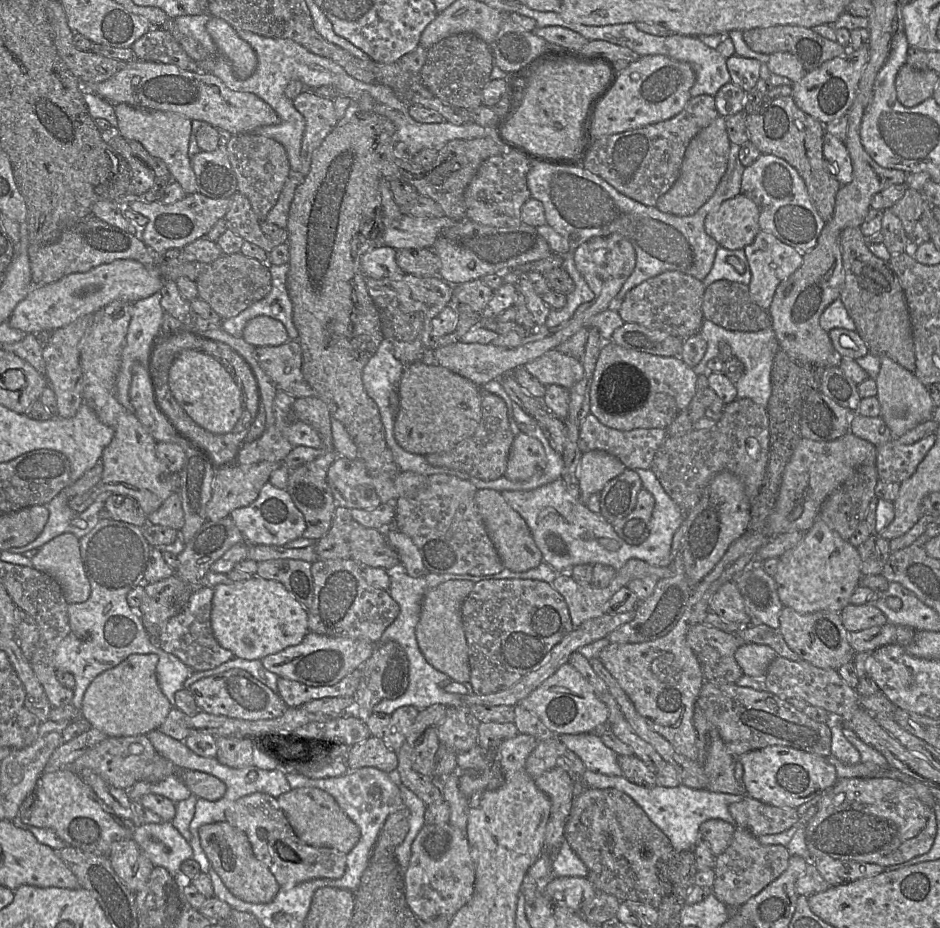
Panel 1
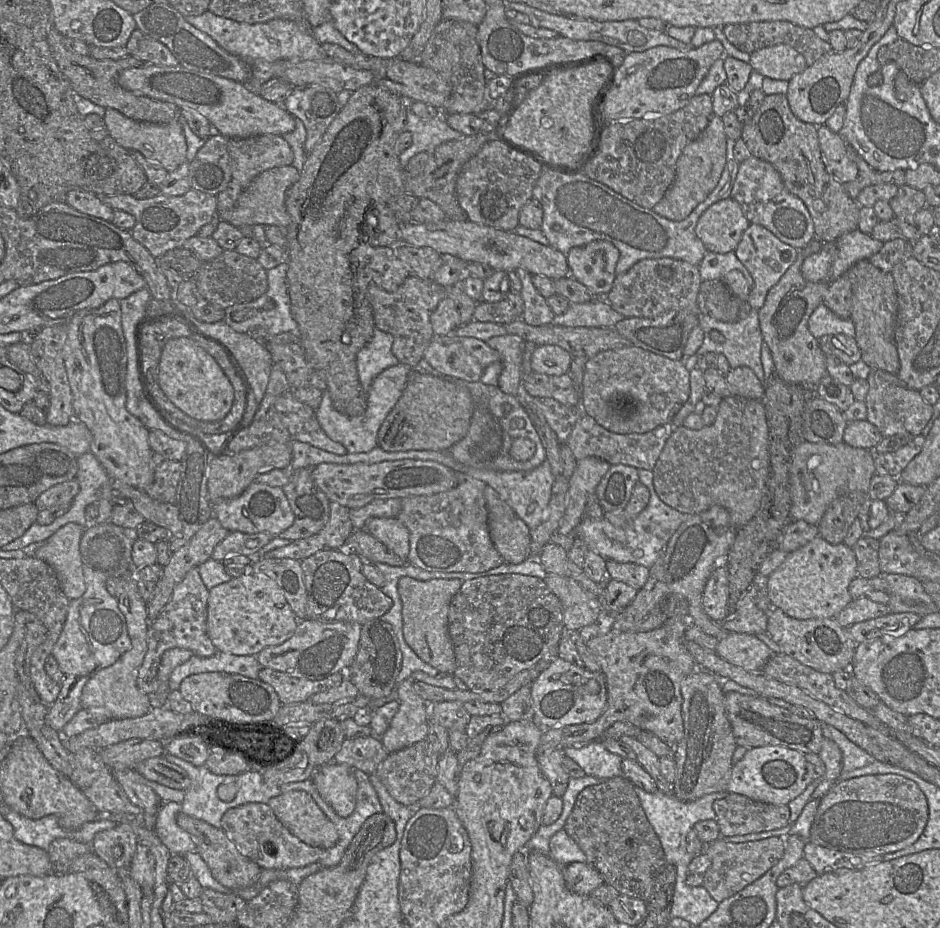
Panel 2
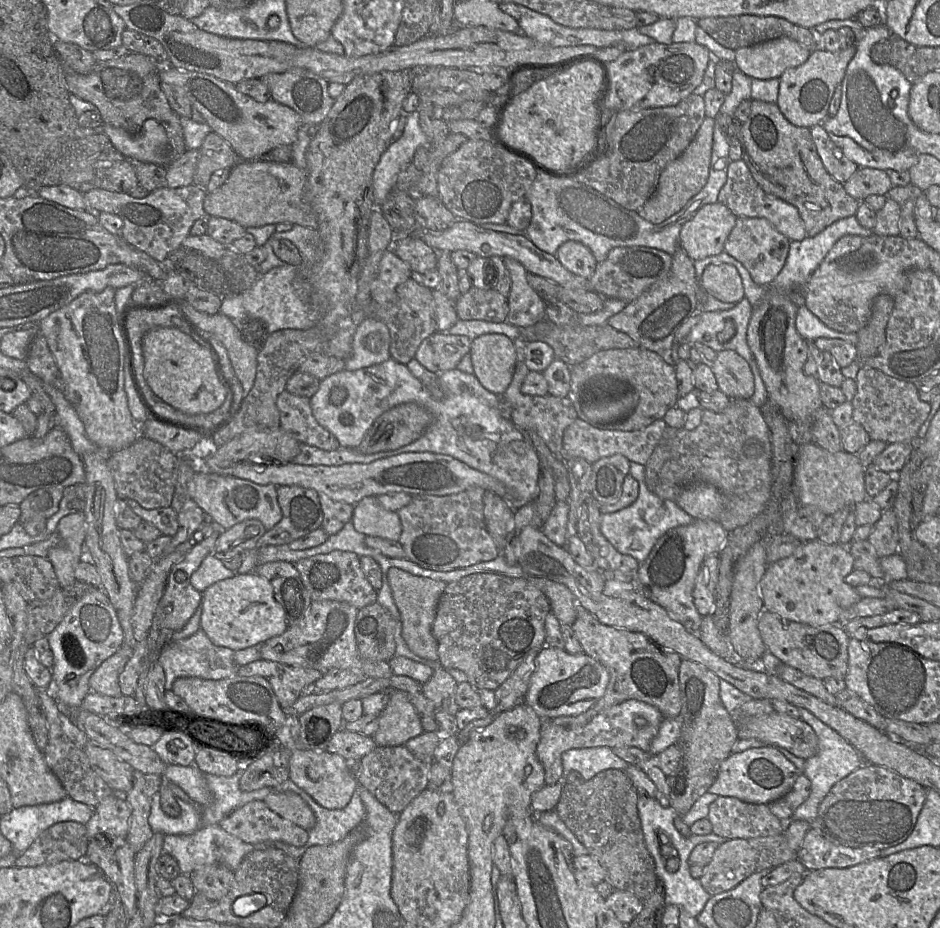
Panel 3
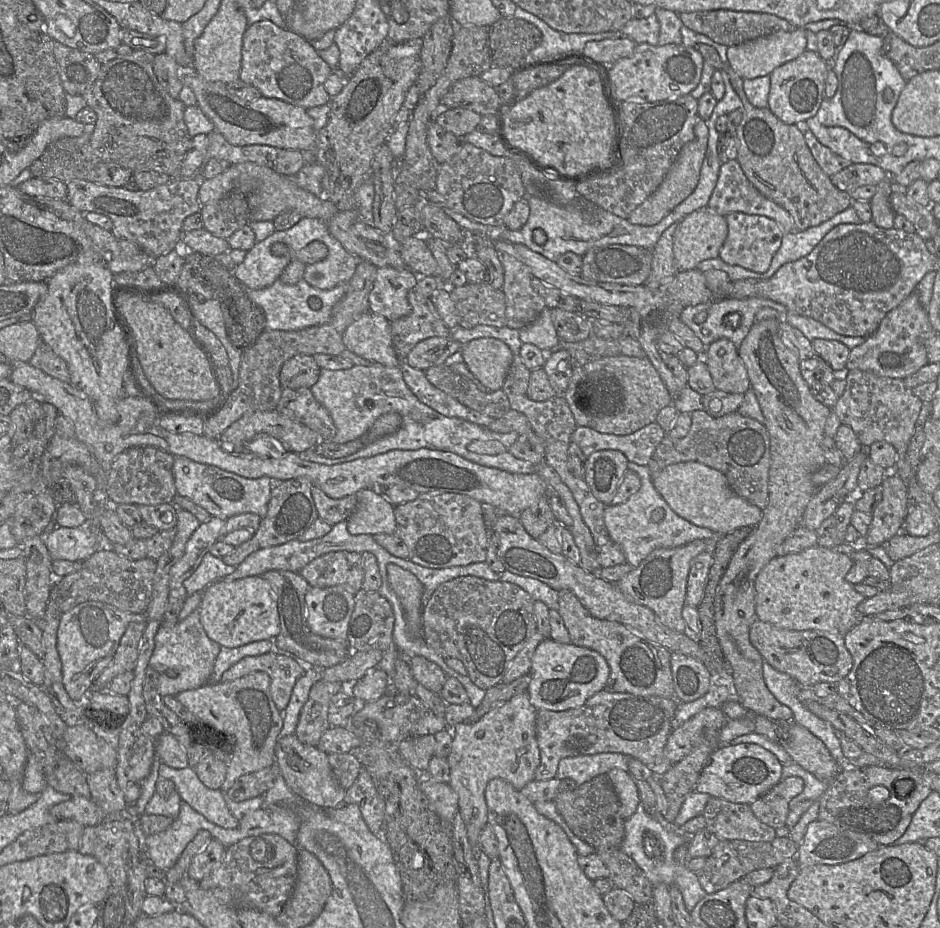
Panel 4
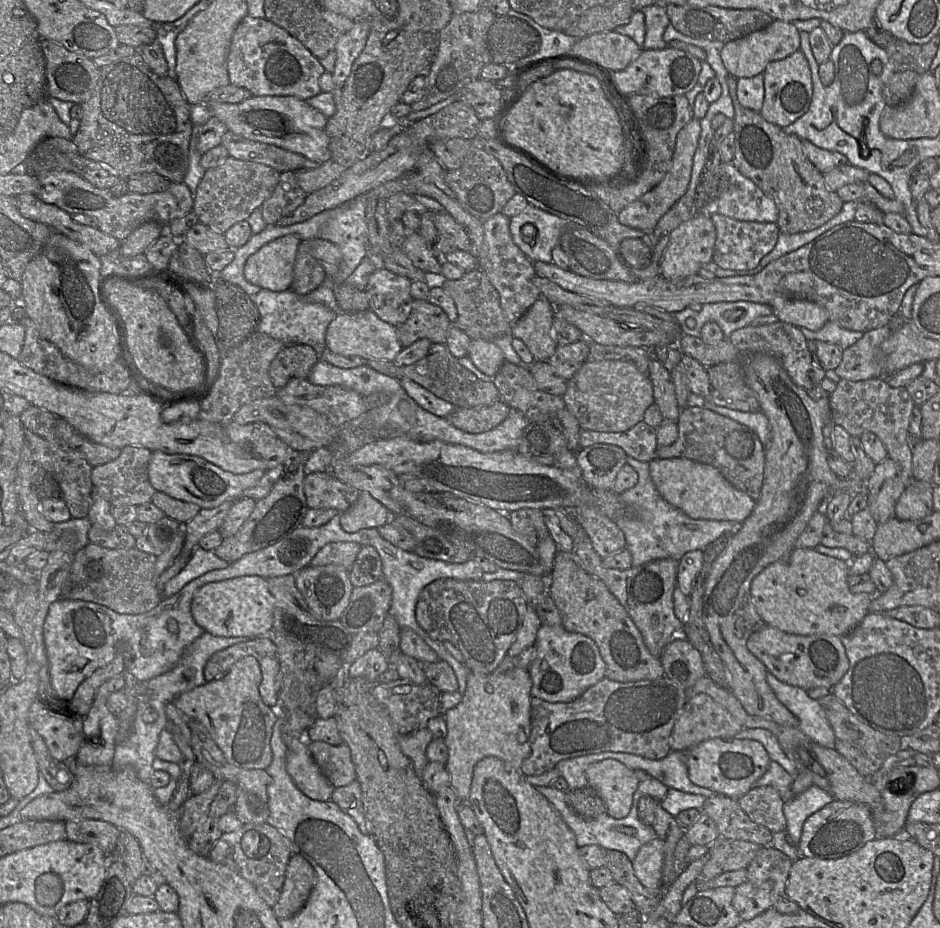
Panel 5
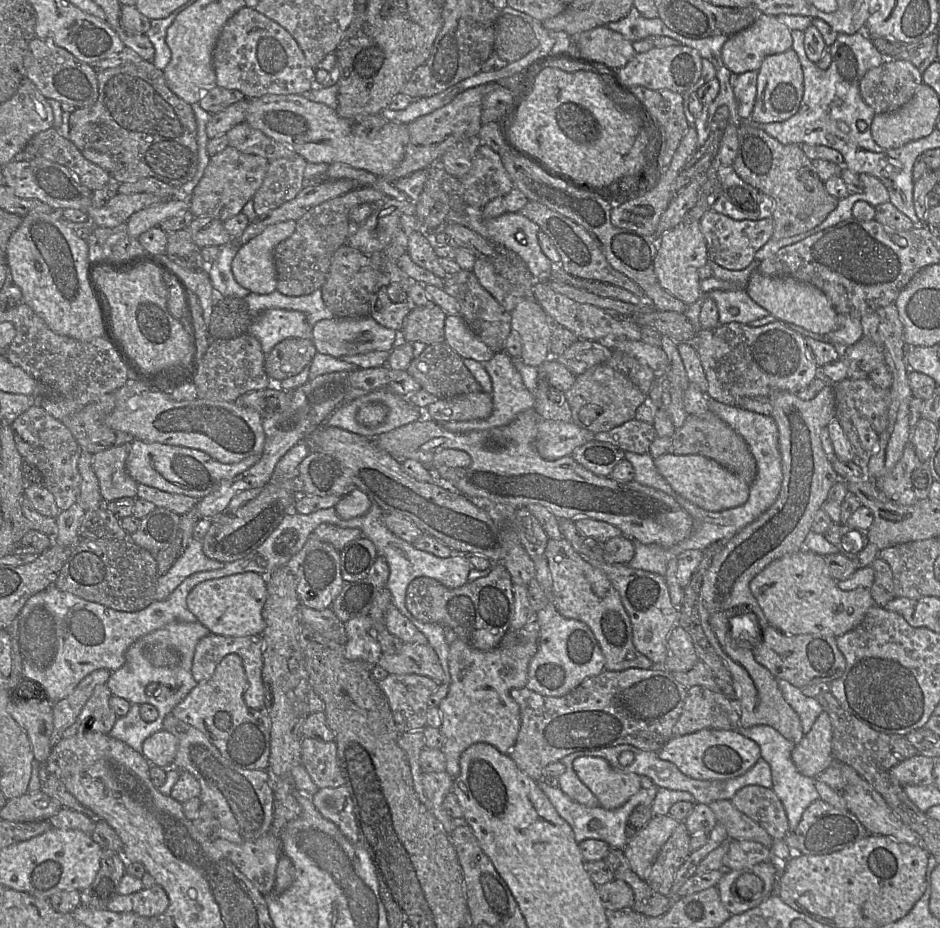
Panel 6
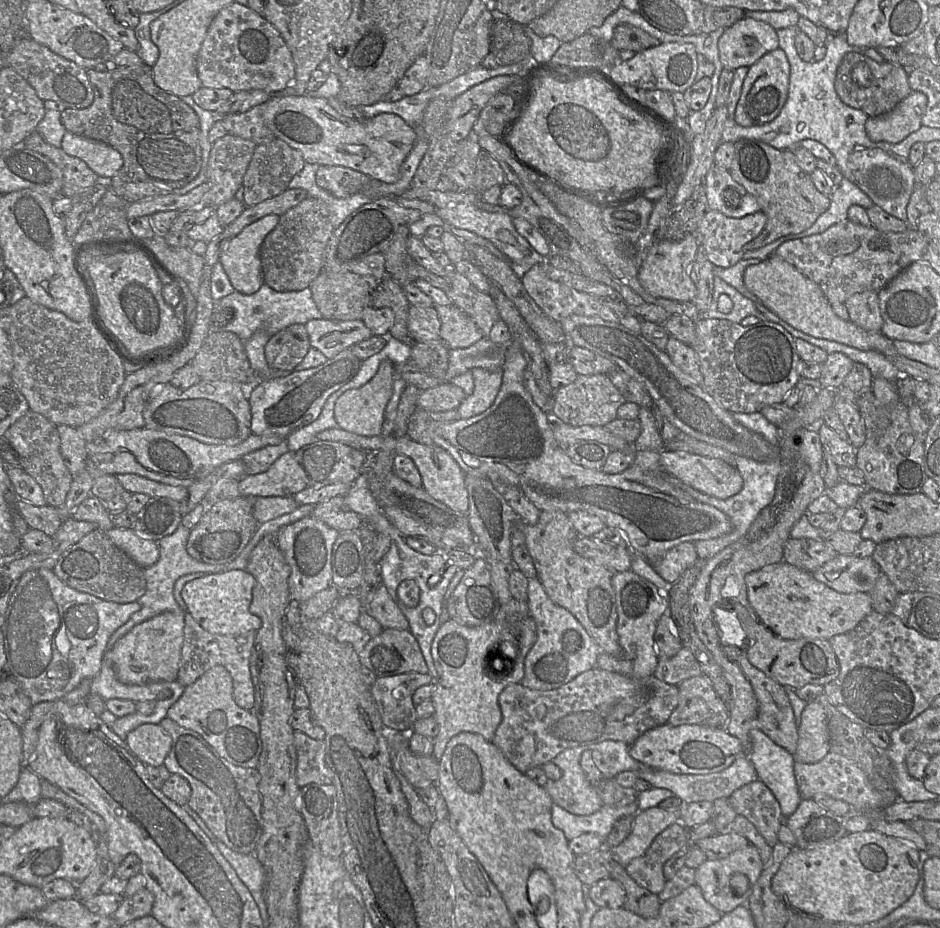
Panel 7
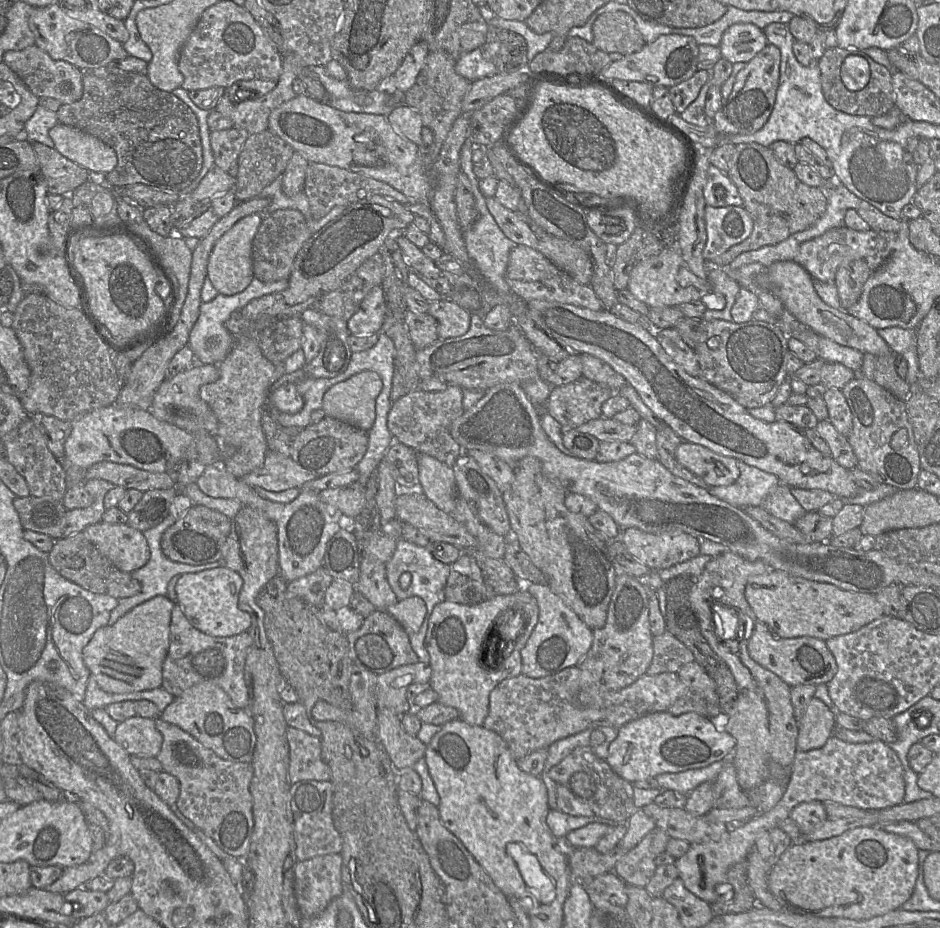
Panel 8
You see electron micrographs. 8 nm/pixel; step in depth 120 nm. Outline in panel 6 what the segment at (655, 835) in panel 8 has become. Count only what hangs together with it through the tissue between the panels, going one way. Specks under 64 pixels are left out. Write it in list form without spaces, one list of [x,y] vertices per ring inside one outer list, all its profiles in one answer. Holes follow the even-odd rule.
[[[679,823],[652,864],[645,881],[663,896],[669,897],[675,874],[691,853],[690,837],[686,825]]]

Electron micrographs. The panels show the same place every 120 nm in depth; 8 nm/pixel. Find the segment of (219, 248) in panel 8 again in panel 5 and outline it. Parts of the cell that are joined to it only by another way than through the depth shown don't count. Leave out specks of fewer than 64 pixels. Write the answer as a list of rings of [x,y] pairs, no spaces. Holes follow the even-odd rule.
[[[289,234],[264,245],[247,259],[244,266],[244,277],[262,290],[290,291],[299,243],[300,240],[296,235]]]

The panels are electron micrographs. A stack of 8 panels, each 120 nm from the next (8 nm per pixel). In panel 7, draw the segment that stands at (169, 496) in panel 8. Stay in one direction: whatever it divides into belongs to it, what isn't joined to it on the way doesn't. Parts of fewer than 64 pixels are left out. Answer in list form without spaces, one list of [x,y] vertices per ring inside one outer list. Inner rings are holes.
[[[150,497],[144,507],[135,515],[132,530],[137,534],[158,541],[174,533],[181,525],[181,504],[170,498]]]

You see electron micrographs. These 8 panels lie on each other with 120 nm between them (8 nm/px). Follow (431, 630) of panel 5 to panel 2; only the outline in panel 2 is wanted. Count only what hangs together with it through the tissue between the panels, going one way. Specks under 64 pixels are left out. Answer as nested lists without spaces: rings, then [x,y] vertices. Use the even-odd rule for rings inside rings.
[[[507,573],[482,576],[463,581],[461,588],[453,597],[449,607],[448,631],[456,658],[456,669],[453,675],[459,677],[467,685],[467,688],[472,691],[491,691],[504,687],[516,674],[534,667],[543,657],[558,657],[557,646],[566,630],[563,620],[562,604],[543,579],[523,574]]]

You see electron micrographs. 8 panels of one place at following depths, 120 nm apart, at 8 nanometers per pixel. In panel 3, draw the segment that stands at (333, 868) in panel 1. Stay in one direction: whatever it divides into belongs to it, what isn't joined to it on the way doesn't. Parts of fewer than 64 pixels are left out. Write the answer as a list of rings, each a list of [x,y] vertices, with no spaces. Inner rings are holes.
[[[253,801],[234,810],[221,821],[220,827],[242,841],[254,845],[255,849],[274,846],[277,842],[301,847],[308,841],[308,831],[274,813],[264,801]]]

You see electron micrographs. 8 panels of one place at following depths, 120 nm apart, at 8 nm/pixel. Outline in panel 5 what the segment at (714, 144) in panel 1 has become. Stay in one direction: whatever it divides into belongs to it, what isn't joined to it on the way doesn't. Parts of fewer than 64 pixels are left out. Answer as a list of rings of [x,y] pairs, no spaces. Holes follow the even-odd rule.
[[[693,118],[677,136],[672,164],[663,180],[617,214],[617,218],[622,225],[644,232],[651,232],[659,220],[686,194],[691,180],[693,159],[699,145],[700,135],[700,121]]]

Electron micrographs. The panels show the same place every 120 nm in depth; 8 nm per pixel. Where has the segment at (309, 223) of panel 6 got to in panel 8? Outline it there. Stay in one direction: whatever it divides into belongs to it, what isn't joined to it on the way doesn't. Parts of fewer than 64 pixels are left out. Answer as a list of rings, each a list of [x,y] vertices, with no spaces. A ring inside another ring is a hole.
[[[280,209],[263,217],[252,244],[254,277],[262,282],[288,280],[297,253],[311,235],[304,215],[298,210]]]

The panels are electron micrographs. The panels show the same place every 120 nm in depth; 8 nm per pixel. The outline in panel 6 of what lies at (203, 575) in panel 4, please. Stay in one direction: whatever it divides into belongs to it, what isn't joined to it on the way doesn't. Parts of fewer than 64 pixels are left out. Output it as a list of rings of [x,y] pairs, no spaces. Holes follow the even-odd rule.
[[[193,538],[172,567],[157,578],[155,600],[167,599],[172,592],[189,576],[202,571],[222,569],[225,563],[208,558],[201,541]]]

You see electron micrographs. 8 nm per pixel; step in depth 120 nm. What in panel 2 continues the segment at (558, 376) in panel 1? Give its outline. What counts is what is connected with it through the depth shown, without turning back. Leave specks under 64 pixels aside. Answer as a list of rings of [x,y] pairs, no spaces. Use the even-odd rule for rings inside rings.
[[[539,345],[531,357],[533,372],[547,376],[561,376],[569,372],[572,356],[557,345]]]

